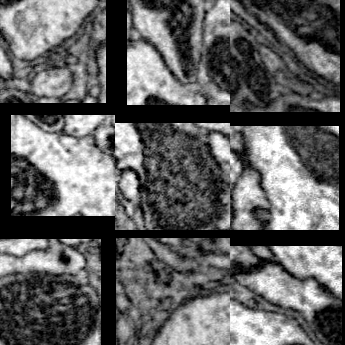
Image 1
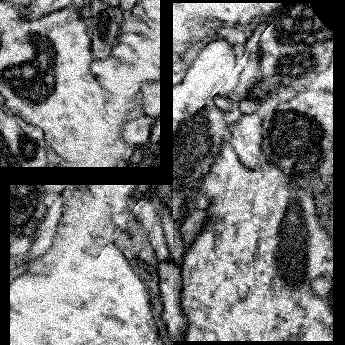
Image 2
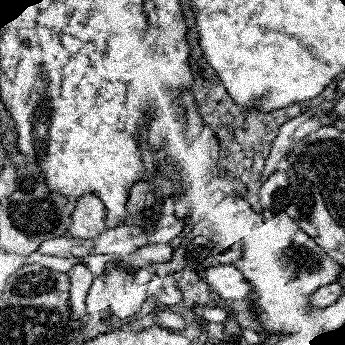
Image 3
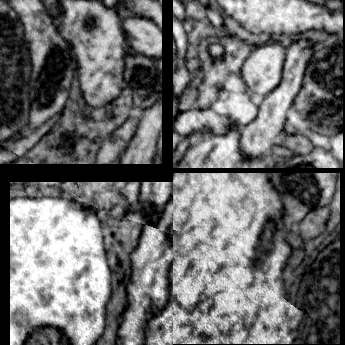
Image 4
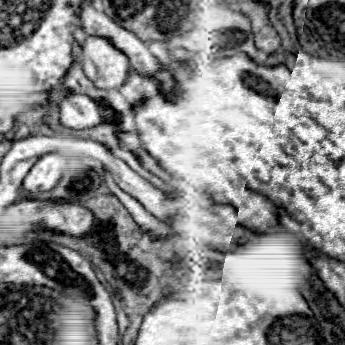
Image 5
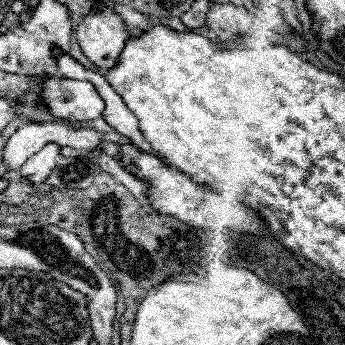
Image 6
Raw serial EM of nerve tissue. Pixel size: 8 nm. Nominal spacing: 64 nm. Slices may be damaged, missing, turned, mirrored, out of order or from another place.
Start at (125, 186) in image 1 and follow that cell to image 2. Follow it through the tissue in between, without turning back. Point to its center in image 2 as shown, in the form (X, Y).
(137, 133)

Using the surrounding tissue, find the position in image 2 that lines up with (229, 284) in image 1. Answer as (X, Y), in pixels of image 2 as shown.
(143, 275)

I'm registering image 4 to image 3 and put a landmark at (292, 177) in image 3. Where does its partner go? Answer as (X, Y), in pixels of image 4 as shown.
(29, 108)

